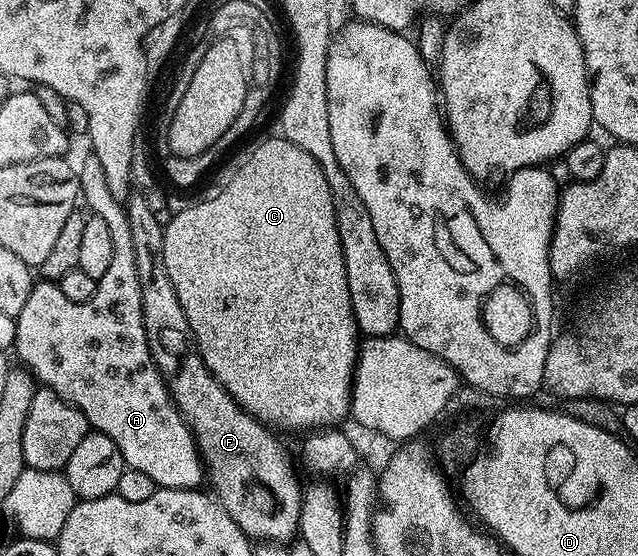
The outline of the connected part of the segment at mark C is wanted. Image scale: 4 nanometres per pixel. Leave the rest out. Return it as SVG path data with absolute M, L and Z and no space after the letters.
M282 138L257 145L255 153L244 162L239 173L216 196L211 196L200 204L191 204L188 208L179 208L172 221L164 227L163 237L165 270L169 274L169 282L173 282L173 290L177 290L177 298L181 298L181 310L185 310L185 318L189 318L195 345L199 347L201 358L205 358L205 366L209 366L217 382L221 382L221 386L239 403L240 408L244 408L260 424L274 426L276 429L327 430L332 426L342 425L339 423L348 419L351 410L351 381L355 379L355 364L359 360L361 333L353 314L353 302L349 298L343 243L337 230L329 182L325 182L325 174L321 174L321 166L317 166L313 154Z

